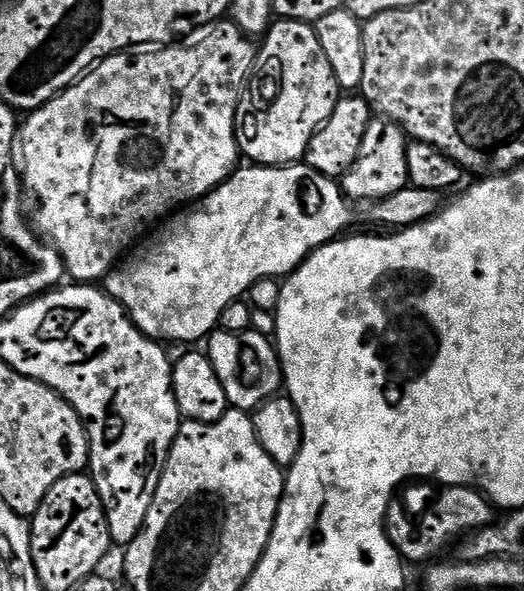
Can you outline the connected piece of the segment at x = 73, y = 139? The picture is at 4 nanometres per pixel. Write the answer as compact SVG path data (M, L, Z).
M221 19L215 22L213 29L216 30L205 41L200 41L197 45L173 44L171 47L156 47L151 51L114 53L89 69L75 85L70 85L67 89L57 93L53 101L47 101L40 109L31 110L25 116L28 117L25 121L23 118L18 129L18 157L22 162L23 184L27 192L29 189L36 196L37 203L40 204L36 209L37 226L35 225L35 228L41 238L47 239L58 250L61 259L64 260L67 276L73 282L103 282L104 278L116 268L121 258L149 232L148 225L155 226L177 207L195 203L207 193L213 193L231 173L236 172L238 168L236 160L241 160L242 157L240 147L236 144L236 112L240 106L240 94L244 92L246 82L256 64L258 45L231 19Z

